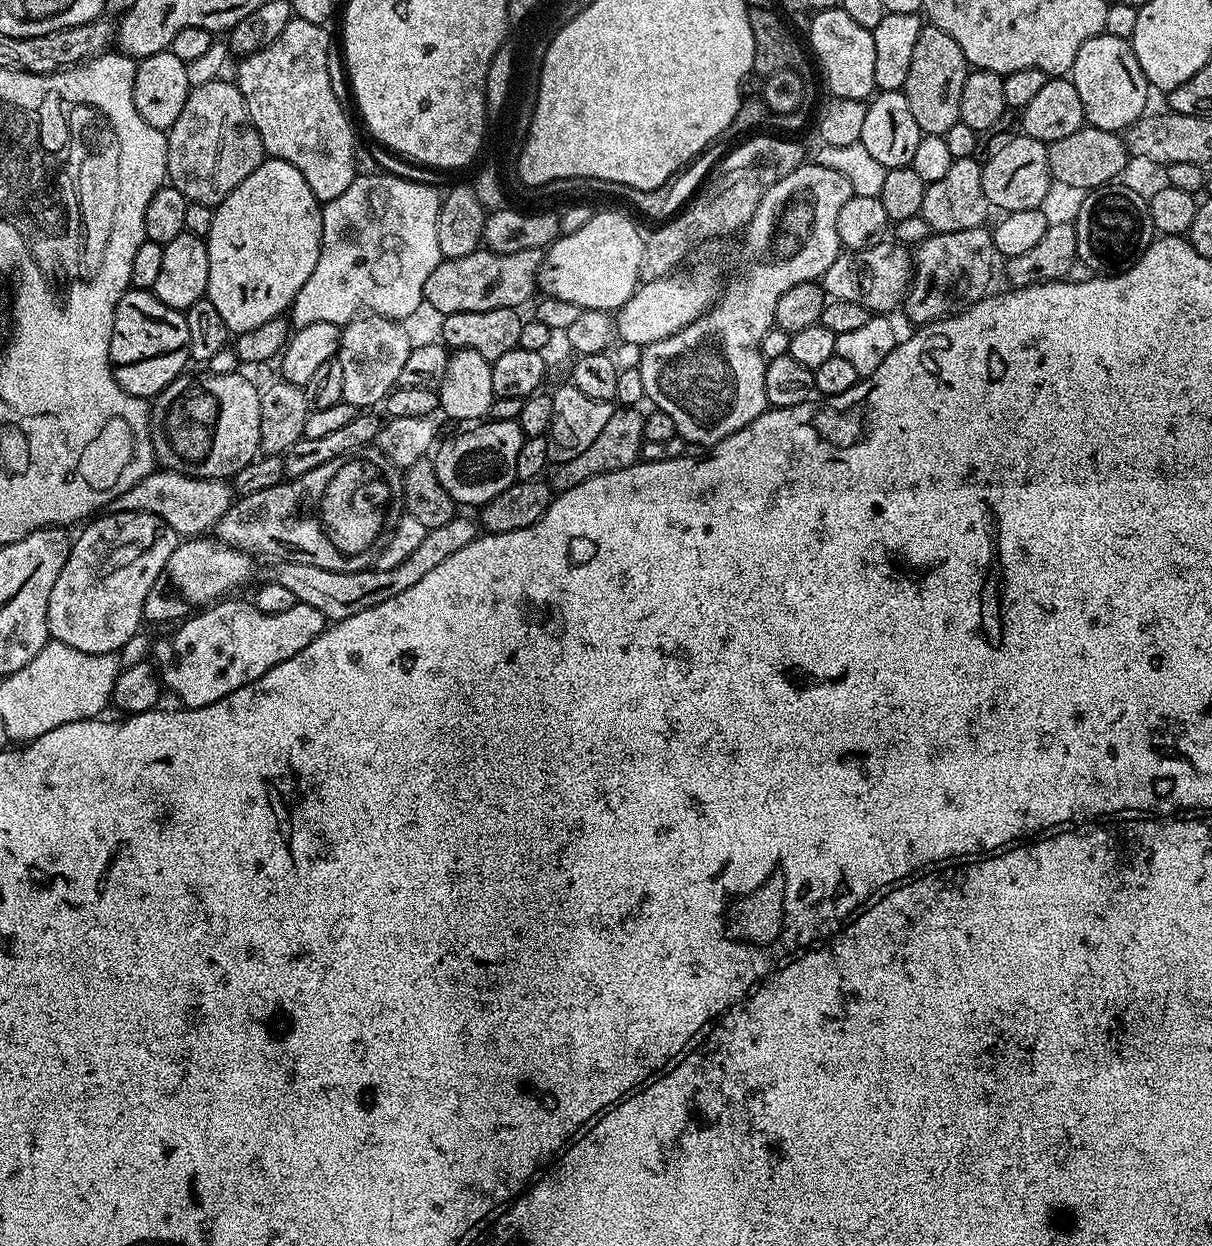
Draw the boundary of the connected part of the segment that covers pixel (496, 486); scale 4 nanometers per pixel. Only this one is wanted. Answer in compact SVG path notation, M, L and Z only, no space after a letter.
M489 419L487 422L477 423L469 428L472 428L469 432L460 432L453 440L439 445L434 452L434 463L438 482L452 495L457 505L476 504L475 506L482 506L498 494L502 494L502 490L506 490L510 485L516 483L518 450L522 450L526 437L524 431L520 429L519 423L515 420Z

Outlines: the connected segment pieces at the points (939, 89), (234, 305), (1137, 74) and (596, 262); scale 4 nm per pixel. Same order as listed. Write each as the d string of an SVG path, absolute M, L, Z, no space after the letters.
M921 27L910 62L910 74L906 74L902 91L906 102L910 102L914 122L918 122L923 135L944 136L950 126L960 123L962 86L966 86L969 71L970 65L962 54L962 46L958 46L958 42L950 38L950 34L946 34L941 28Z
M265 160L257 166L254 174L246 174L221 204L215 205L212 221L206 231L208 257L210 258L210 278L206 298L214 302L222 322L226 322L229 333L239 334L258 330L262 322L270 322L283 317L289 311L306 278L318 262L322 246L322 201L306 186L306 178L290 166L290 162Z
M1101 34L1090 38L1090 42L1082 42L1070 79L1074 90L1078 90L1078 98L1082 98L1084 119L1091 127L1120 134L1145 115L1150 85L1127 40Z
M597 211L574 234L563 234L549 244L540 273L536 276L539 291L544 296L574 302L582 310L615 313L635 294L641 283L640 267L644 264L644 241L636 224L620 212Z

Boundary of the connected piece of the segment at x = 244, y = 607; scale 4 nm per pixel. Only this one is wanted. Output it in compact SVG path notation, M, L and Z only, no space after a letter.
M236 598L221 599L189 615L169 640L155 641L154 664L158 669L160 683L167 691L169 688L185 708L210 706L218 702L218 698L226 698L226 694L253 684L262 678L262 674L266 674L266 670L286 662L286 658L294 658L298 650L306 650L306 646L310 646L310 642L314 642L314 638L318 638L318 634L322 634L326 627L324 616L314 610L314 606L296 603L282 614L262 614L262 610L258 610L247 599L232 599Z

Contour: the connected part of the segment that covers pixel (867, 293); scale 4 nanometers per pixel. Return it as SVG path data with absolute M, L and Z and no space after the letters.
M881 242L857 252L841 251L840 257L822 277L825 297L842 302L858 302L872 314L888 314L907 293L914 267L909 249L899 242Z

